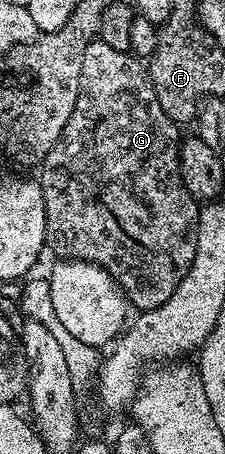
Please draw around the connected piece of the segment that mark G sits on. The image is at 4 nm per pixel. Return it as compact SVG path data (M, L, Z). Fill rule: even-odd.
M90 41L79 59L82 61L80 92L74 101L70 121L66 121L58 141L52 146L50 153L44 158L38 170L46 205L46 243L49 248L53 247L57 251L57 256L66 259L81 259L87 263L98 265L103 271L110 273L112 280L119 285L129 304L137 312L149 311L162 306L170 297L170 293L174 293L178 281L182 277L186 277L186 273L194 261L194 249L198 241L200 207L198 200L186 189L184 178L180 172L180 149L177 146L178 138L176 139L178 127L162 109L152 88L152 80L148 77L145 64L137 56L128 51L110 49L110 45L99 41Z

